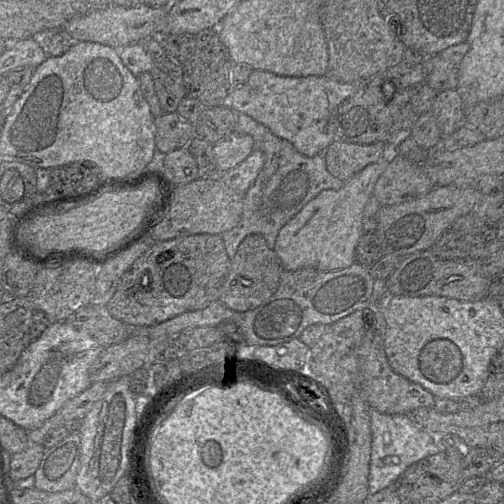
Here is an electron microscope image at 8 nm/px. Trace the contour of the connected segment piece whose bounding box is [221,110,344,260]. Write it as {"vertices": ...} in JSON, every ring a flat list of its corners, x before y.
{"vertices":[[233,110,233,115,234,131,248,134,254,139,256,149,260,149,265,155,265,163,254,183,243,195,243,209,239,223,233,229,221,234,231,260,243,239,251,234,263,236,267,246,274,249,280,229,310,200,323,190,338,190,344,184,328,172,323,154,307,157,292,143,277,137,266,126,248,115,237,110]]}

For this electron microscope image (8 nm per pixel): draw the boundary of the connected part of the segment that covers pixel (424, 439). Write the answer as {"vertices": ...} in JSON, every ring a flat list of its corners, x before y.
{"vertices":[[370,409,371,457,369,494,375,494,393,484,412,464,440,452,436,435,419,427,409,414,384,414]]}

